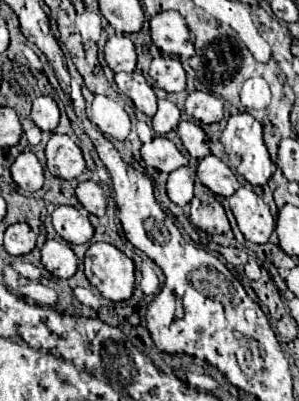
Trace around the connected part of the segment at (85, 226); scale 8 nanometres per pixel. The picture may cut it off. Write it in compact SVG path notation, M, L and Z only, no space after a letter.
M71 205L53 211L53 227L67 243L87 243L95 233L89 217Z

